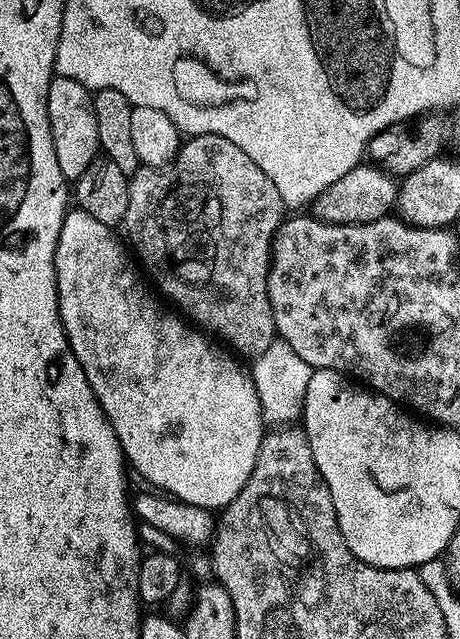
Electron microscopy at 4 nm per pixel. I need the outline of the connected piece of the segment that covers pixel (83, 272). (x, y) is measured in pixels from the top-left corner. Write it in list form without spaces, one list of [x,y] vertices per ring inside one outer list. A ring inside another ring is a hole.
[[[79,207],[69,208],[64,214],[64,222],[60,228],[54,255],[54,271],[56,272],[56,306],[60,312],[60,322],[64,328],[68,345],[90,383],[96,401],[108,417],[110,427],[118,439],[125,462],[130,466],[131,472],[133,469],[142,480],[152,484],[149,486],[153,490],[163,491],[169,498],[185,501],[199,509],[222,511],[236,498],[238,491],[242,491],[242,487],[250,479],[250,475],[254,471],[256,456],[260,450],[260,440],[263,439],[266,432],[266,422],[260,412],[260,400],[256,394],[256,386],[252,384],[251,376],[245,370],[244,373],[240,370],[240,365],[236,362],[239,360],[235,356],[229,355],[223,348],[213,344],[203,332],[197,331],[191,324],[181,320],[179,316],[171,317],[168,313],[159,313],[152,305],[143,305],[134,294],[128,293],[128,257],[124,254],[125,246],[122,241],[122,246],[120,246],[119,239],[112,233],[115,232],[109,226],[98,223],[98,219],[94,219],[92,215],[82,211]]]

